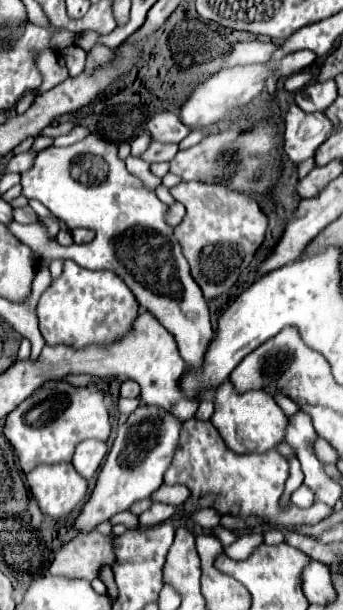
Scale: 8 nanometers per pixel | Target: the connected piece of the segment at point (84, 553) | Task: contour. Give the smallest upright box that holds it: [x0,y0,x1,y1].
[49,530,115,580]

